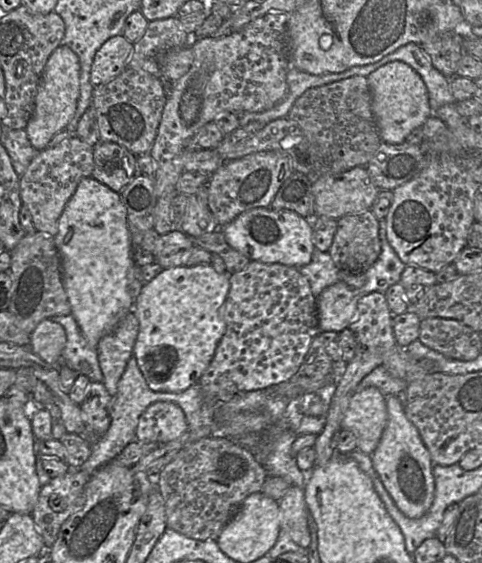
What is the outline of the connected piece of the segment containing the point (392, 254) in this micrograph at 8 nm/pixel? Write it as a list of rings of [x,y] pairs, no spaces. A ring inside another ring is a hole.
[[[386,219],[379,220],[379,237],[381,241],[381,253],[374,264],[366,271],[366,282],[359,288],[354,289],[358,295],[365,295],[371,292],[385,293],[387,289],[398,282],[400,282],[402,272],[407,266],[397,255],[393,247],[390,245],[387,239],[386,233]]]

